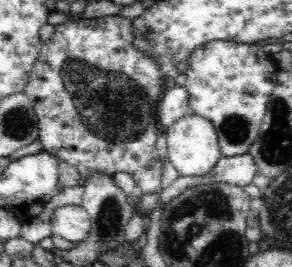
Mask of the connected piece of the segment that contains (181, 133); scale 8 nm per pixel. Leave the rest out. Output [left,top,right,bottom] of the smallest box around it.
[164,113,222,177]

